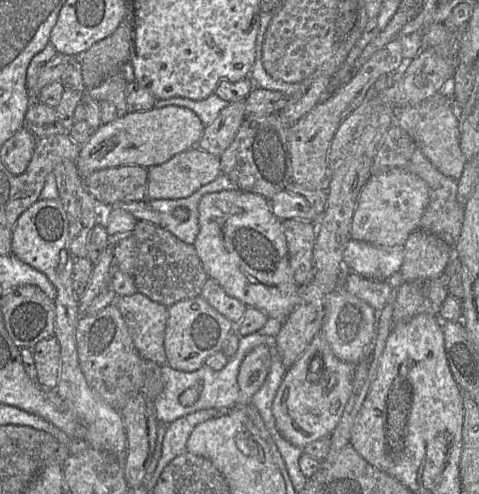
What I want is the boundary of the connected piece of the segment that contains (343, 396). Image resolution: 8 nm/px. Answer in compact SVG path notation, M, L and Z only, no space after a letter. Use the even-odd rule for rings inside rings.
M318 334L287 369L272 404L276 428L299 448L329 437L339 423L351 396L356 366L338 359L327 340Z

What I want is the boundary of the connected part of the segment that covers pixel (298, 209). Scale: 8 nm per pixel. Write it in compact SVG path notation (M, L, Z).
M283 190L275 194L268 202L273 215L282 221L298 219L316 222L319 217L306 199L299 194Z

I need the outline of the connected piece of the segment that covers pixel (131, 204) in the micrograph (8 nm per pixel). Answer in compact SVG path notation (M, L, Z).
M136 165L105 168L82 178L83 186L102 207L116 207L130 213L137 221L160 225L162 214L152 209L146 201L148 169Z

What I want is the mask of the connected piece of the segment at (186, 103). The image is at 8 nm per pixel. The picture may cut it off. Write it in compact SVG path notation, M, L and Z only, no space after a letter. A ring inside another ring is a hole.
M211 94L203 100L192 100L184 97L172 97L169 99L157 99L154 103L154 108L163 108L165 106L179 106L190 109L201 120L206 127L210 125L218 116L220 111L229 103L222 100L216 94Z

